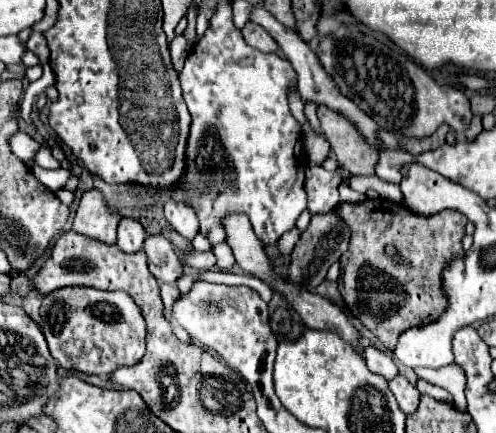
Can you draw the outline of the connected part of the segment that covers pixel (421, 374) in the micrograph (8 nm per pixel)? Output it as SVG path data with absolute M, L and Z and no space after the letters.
M456 364L456 366L444 366L440 370L432 370L432 368L414 368L414 372L418 374L418 378L428 380L430 384L436 384L440 388L446 388L458 410L466 412L466 398L464 398L464 386L466 386L466 374L464 370Z

